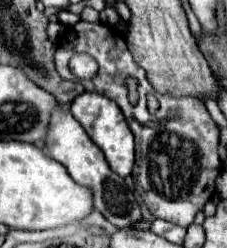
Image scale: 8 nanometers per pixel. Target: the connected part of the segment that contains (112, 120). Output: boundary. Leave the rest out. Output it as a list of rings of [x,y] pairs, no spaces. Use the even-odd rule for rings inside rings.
[[[84,91],[70,103],[70,111],[72,111],[74,119],[84,127],[88,137],[102,149],[102,153],[104,153],[108,165],[114,169],[114,173],[118,173],[120,177],[130,175],[132,167],[134,167],[134,137],[124,121],[120,107],[116,103],[112,103],[106,95]]]

